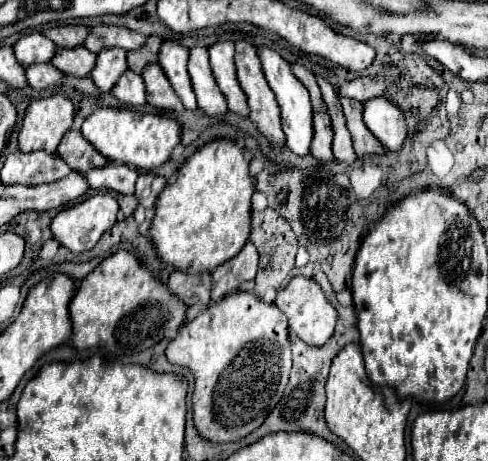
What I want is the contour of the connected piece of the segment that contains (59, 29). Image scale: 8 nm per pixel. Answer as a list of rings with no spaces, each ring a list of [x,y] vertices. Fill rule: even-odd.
[[[56,25],[56,27],[50,27],[46,31],[46,35],[58,45],[58,47],[78,47],[84,43],[86,35],[88,35],[88,27],[84,25]]]

